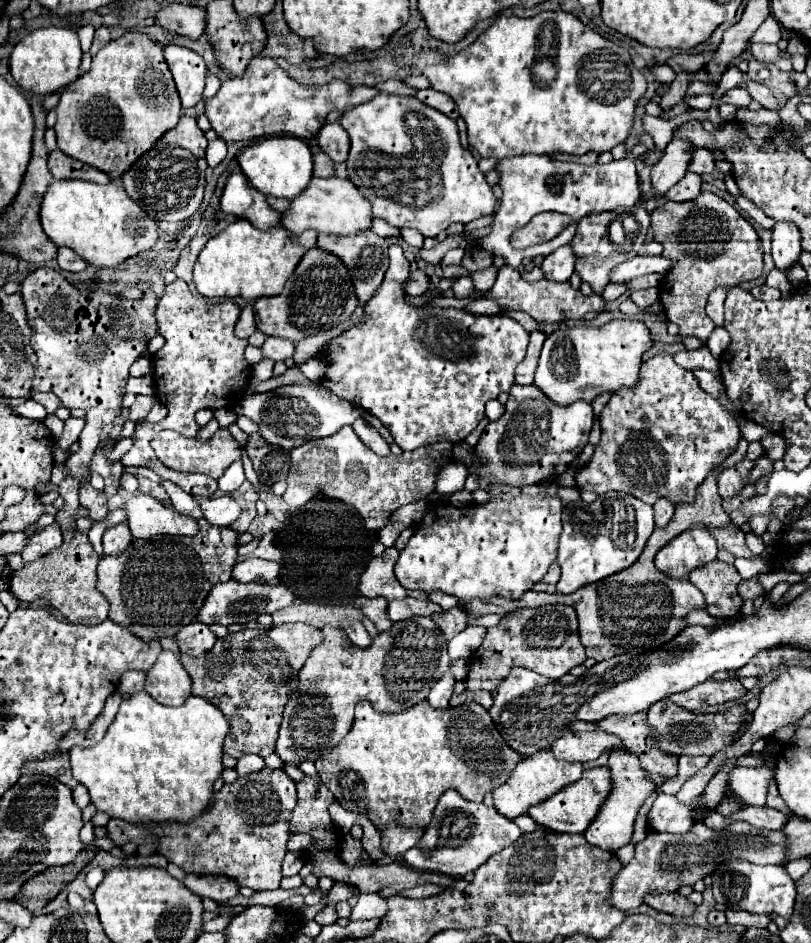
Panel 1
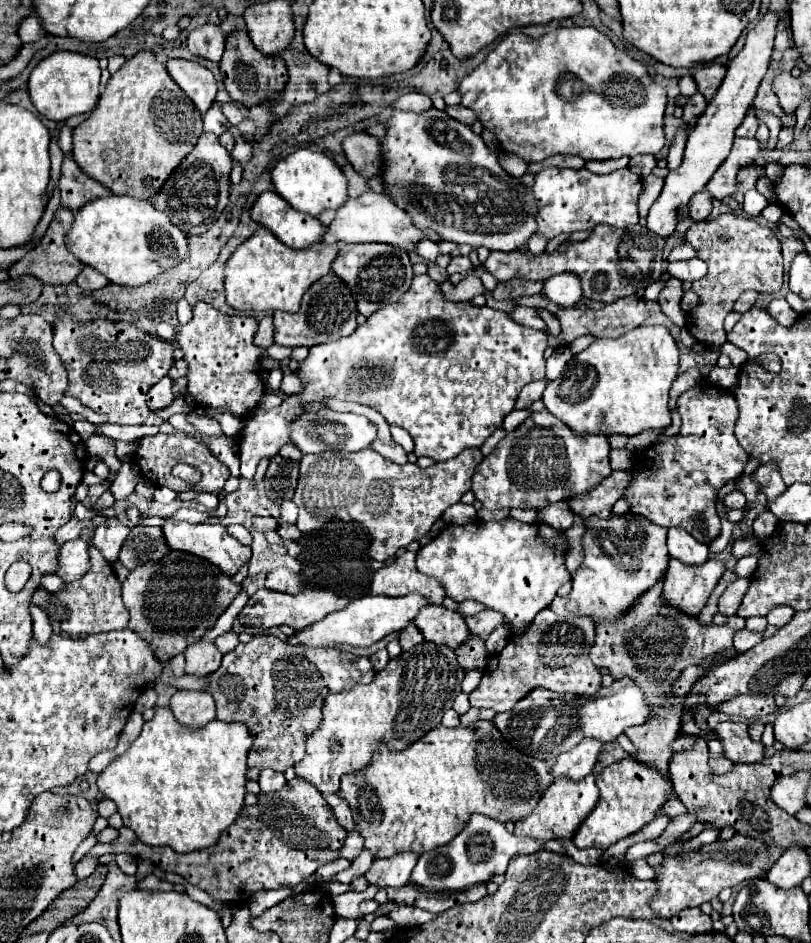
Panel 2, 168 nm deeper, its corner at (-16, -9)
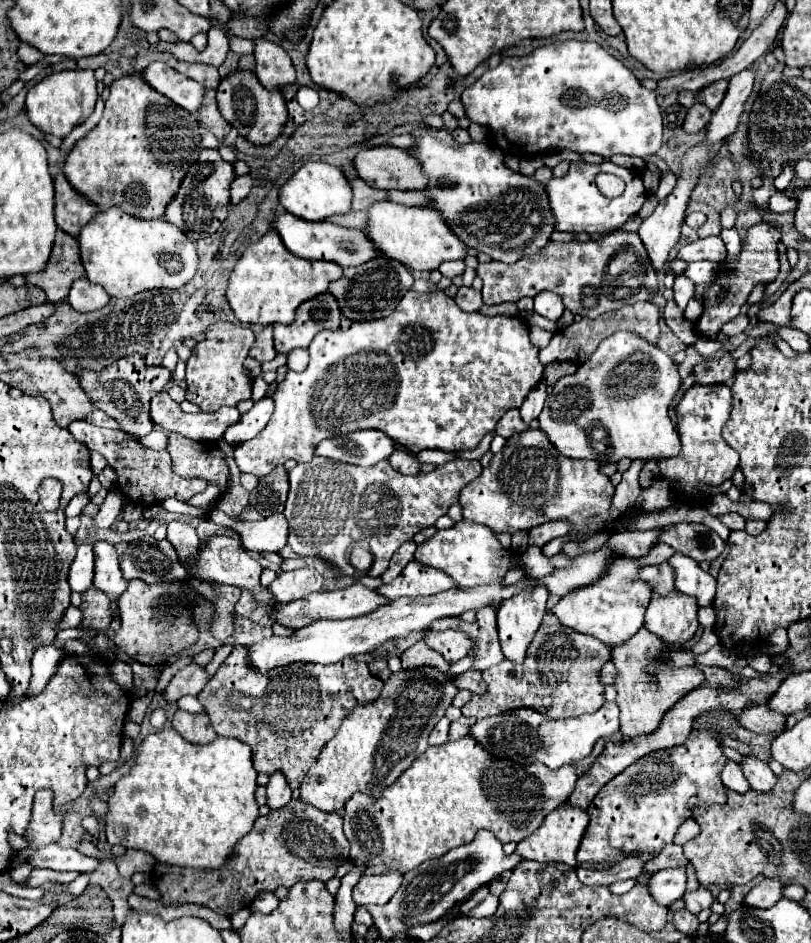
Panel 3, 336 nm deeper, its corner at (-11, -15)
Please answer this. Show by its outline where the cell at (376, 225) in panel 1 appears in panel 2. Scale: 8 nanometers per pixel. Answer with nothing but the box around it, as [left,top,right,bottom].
[416,241,440,261]

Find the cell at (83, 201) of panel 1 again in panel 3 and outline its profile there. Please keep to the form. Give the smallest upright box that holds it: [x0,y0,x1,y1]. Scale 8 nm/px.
[79,207,197,297]

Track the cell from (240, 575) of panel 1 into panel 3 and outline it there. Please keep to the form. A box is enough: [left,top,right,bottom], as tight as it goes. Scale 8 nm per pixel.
[267,567,323,603]

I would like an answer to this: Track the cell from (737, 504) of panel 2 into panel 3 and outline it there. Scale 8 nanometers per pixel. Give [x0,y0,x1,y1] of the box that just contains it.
[719,513,745,531]

